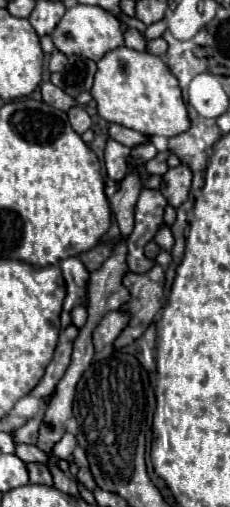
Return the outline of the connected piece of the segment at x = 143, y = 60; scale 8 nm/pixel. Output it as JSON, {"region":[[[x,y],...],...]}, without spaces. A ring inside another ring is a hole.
{"region":[[[119,46],[107,52],[97,62],[97,74],[91,88],[91,96],[97,102],[97,114],[111,124],[137,130],[145,136],[177,136],[191,128],[187,106],[181,96],[181,88],[163,60],[149,52],[137,52],[127,46]]]}

